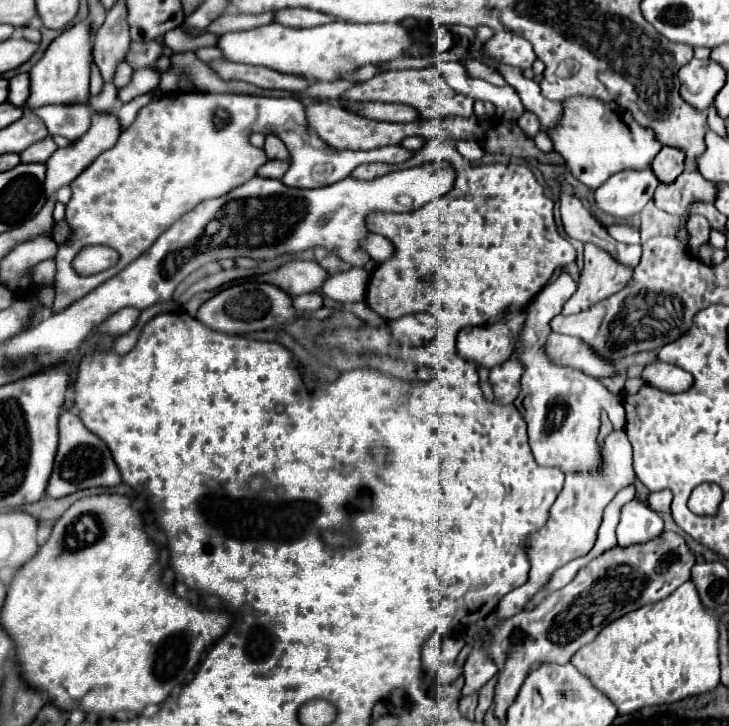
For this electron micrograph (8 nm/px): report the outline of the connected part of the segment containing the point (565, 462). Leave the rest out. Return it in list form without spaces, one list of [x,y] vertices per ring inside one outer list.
[[[562,273],[528,305],[524,327],[518,333],[514,351],[510,355],[510,359],[520,359],[524,365],[524,373],[520,377],[520,395],[516,397],[514,407],[528,423],[530,449],[540,467],[558,467],[562,473],[596,473],[602,463],[598,447],[602,413],[600,401],[622,401],[622,397],[612,395],[598,379],[584,375],[582,371],[556,367],[544,355],[544,343],[550,335],[548,323],[562,311],[562,305],[574,291],[576,283],[570,281],[570,275]]]

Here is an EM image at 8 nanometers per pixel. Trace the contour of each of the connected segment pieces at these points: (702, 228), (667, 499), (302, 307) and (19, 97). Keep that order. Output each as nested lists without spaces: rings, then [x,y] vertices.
[[[694,215],[694,217],[688,219],[688,225],[686,225],[686,227],[688,227],[688,235],[690,235],[690,239],[688,239],[688,249],[690,249],[690,253],[692,253],[694,259],[700,259],[700,257],[698,257],[698,249],[700,249],[704,243],[708,243],[710,225],[708,225],[708,221],[706,221],[704,217]]]
[[[662,489],[662,491],[653,492],[650,495],[650,507],[654,511],[670,511],[670,503],[672,503],[672,491],[670,489]]]
[[[312,293],[312,295],[302,295],[292,299],[294,307],[298,313],[308,313],[308,311],[316,311],[322,307],[322,295],[320,293]]]
[[[26,73],[12,77],[8,89],[8,103],[12,103],[14,107],[22,107],[24,101],[28,99],[28,87],[30,87],[30,79]]]

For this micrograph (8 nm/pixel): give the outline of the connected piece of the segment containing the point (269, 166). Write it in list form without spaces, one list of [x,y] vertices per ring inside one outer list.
[[[276,159],[276,161],[268,161],[260,171],[258,171],[258,175],[264,175],[264,177],[276,177],[276,179],[282,179],[282,175],[288,171],[288,167],[290,167],[290,161],[280,161],[280,159]]]

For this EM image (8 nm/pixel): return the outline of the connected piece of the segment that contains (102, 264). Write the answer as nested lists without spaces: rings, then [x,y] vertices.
[[[90,245],[90,247],[84,247],[74,257],[72,263],[78,275],[92,275],[92,273],[112,267],[116,261],[118,261],[118,253],[114,249],[102,247],[102,245]]]

